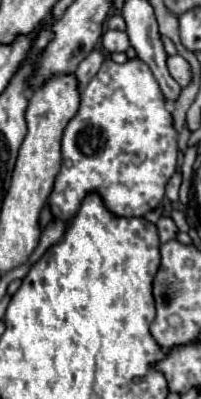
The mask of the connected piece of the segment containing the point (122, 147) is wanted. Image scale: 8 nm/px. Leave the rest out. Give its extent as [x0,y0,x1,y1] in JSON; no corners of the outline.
[50,57,176,219]

